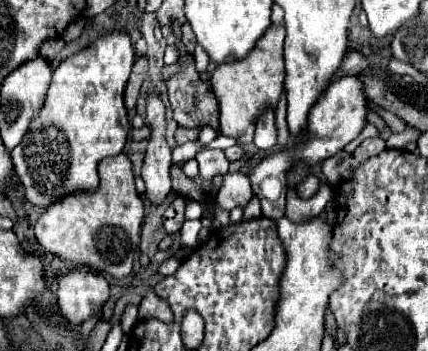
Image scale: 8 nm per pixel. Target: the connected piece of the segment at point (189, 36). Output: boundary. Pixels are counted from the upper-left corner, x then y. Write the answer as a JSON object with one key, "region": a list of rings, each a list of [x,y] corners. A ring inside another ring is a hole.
{"region":[[[183,23],[181,31],[183,31],[183,37],[181,37],[183,45],[187,47],[187,51],[189,51],[189,53],[193,53],[193,49],[195,49],[195,45],[197,45],[197,41],[195,41],[195,35],[193,35],[193,29],[189,27],[189,23]]]}

